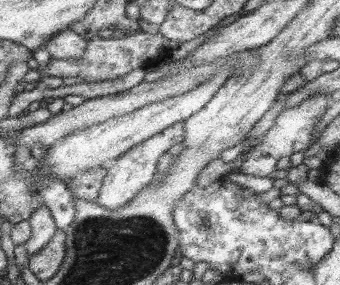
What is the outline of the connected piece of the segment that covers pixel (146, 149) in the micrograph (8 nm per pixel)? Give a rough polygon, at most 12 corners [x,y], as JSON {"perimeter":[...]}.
{"perimeter":[[184,122],[135,145],[107,169],[96,203],[126,207],[184,141]]}

